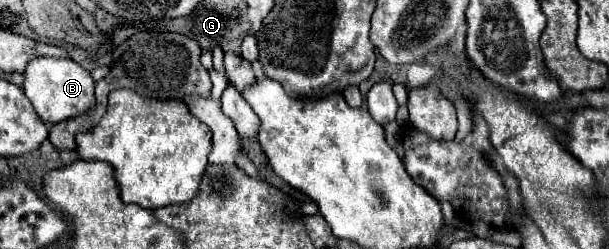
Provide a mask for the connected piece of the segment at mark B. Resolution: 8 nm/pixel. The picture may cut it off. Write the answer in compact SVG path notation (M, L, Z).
M35 57L23 71L23 91L29 97L33 109L45 123L59 123L77 117L95 105L95 81L79 63L61 57Z

